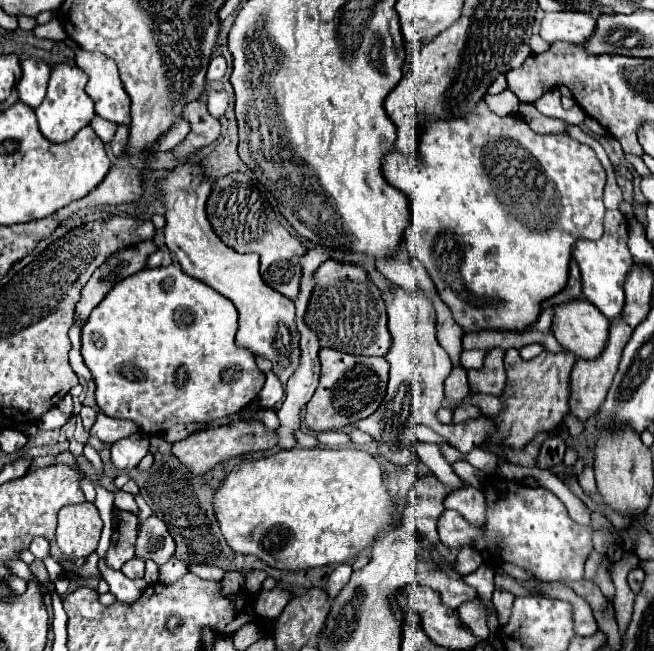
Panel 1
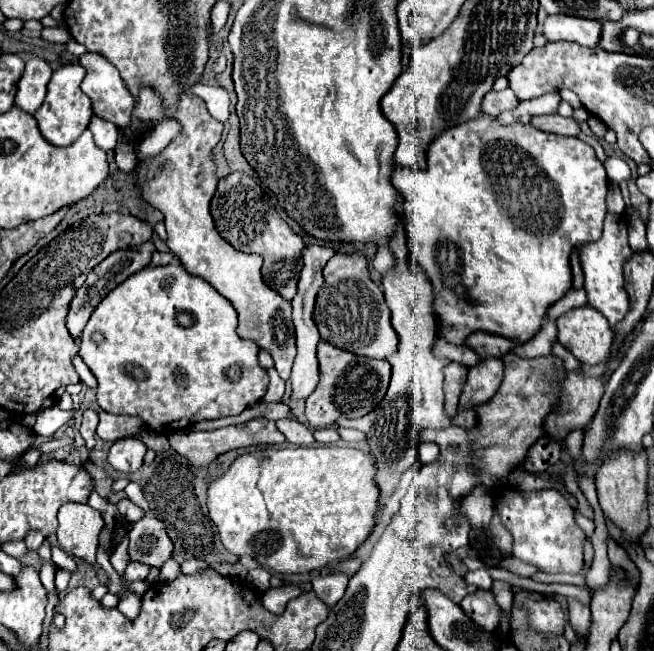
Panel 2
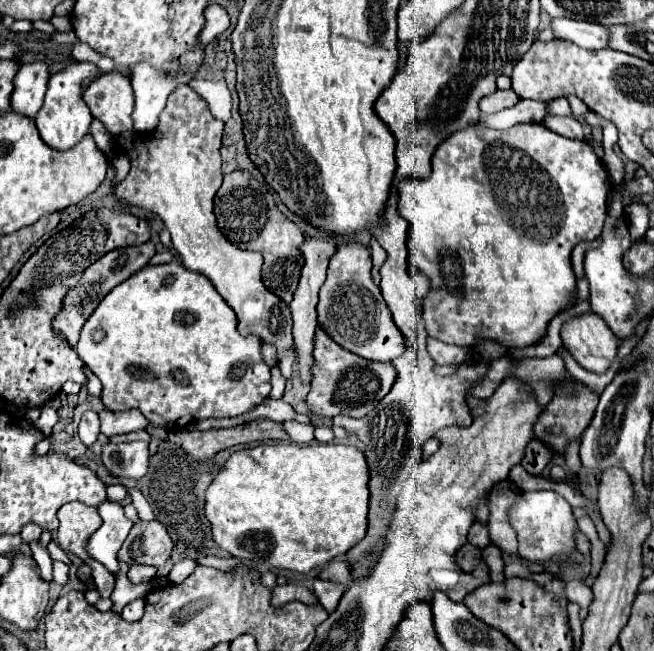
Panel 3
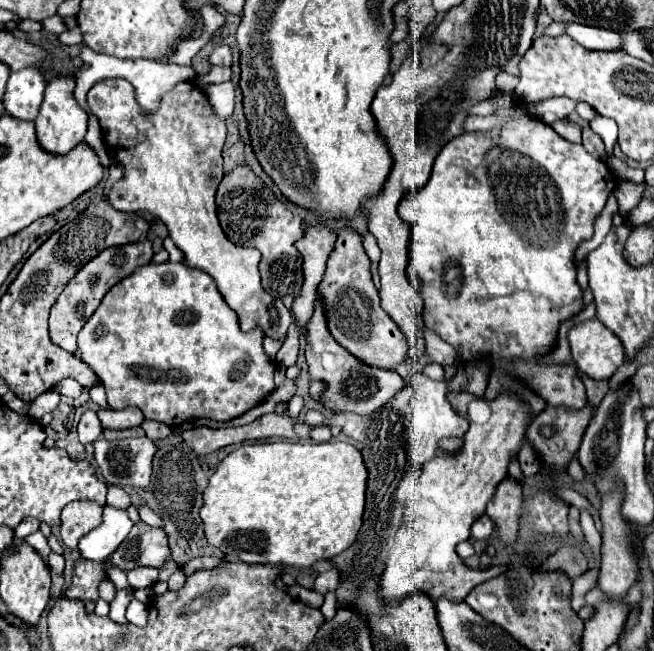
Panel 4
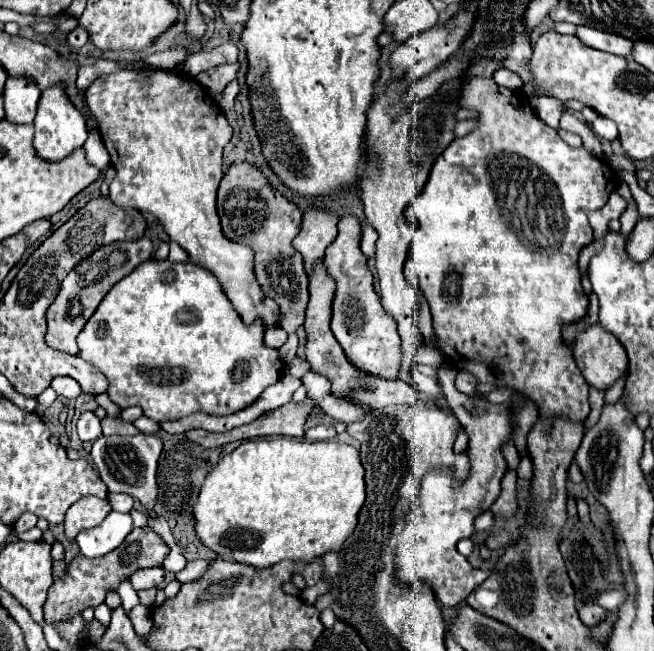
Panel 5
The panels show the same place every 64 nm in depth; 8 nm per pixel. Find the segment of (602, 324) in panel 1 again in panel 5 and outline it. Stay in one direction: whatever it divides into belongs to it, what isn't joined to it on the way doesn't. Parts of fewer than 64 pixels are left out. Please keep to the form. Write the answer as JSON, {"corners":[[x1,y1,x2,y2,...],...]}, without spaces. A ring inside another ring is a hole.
{"corners":[[592,324,576,334,572,356,586,382,600,390,612,386,628,368,624,346,600,324]]}

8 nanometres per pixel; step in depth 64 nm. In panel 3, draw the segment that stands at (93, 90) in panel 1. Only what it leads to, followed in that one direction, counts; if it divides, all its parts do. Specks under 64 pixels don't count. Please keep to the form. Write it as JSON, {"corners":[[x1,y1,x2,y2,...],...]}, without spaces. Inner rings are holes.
{"corners":[[116,70,92,80,84,90,84,100,88,102,92,116,104,122,114,134,120,151,132,158,130,174,114,190,116,200,124,202,126,206,140,206,156,212,164,220,164,226,172,236,172,246,178,252,182,264,188,270,206,276,214,284,220,296,236,312,238,332,242,336,254,334,262,342,276,346,278,368,284,378,291,379,296,354,292,350,294,338,290,308,284,300,264,288,260,278,260,252,248,252,232,246,218,230,212,212,214,194,222,184,222,160,218,150,224,124,210,114,204,98,200,98,188,84,180,84,168,96,168,104,160,114,156,130,139,133,132,128,130,118,134,106,132,86],[158,130,162,132,160,140,154,138],[138,136,142,139,137,140]]}

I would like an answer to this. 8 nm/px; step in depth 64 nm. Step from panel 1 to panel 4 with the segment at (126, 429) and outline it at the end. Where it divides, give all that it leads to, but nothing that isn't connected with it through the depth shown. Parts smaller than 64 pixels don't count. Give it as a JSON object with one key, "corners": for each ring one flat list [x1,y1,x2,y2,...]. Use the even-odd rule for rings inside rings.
{"corners":[[124,408,124,410,98,410,98,418,106,430,126,430,126,428,136,428,144,422,144,416,140,408]]}

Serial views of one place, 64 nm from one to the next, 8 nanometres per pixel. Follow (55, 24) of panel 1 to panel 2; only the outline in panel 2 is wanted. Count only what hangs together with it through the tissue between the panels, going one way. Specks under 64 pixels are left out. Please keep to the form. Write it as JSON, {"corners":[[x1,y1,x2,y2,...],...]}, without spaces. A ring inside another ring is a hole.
{"corners":[[42,28,42,38,48,42,60,42,66,44,70,40,70,32,66,28]]}

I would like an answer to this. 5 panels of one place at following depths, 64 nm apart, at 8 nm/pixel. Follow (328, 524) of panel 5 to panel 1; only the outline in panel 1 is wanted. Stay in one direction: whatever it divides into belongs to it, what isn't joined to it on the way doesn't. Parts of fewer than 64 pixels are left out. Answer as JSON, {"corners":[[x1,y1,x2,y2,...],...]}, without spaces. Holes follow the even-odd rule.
{"corners":[[292,448,286,452,278,452,254,462,244,462,240,466,236,466,228,478,224,480,222,488,216,492,214,496,214,510,216,510,216,518,220,522,220,530,228,542,228,546,236,552,242,554,254,554,256,558,264,560,268,566,280,568,280,570,306,570,306,568,316,568,316,566,330,566,330,564,344,564,344,562,352,562,352,558,356,558,360,552,364,552,376,538,376,534,392,524,392,518,396,516,396,498,390,494,390,490,384,484,384,472,378,464,378,460,374,456,370,456,364,450,356,450,356,448]]}

